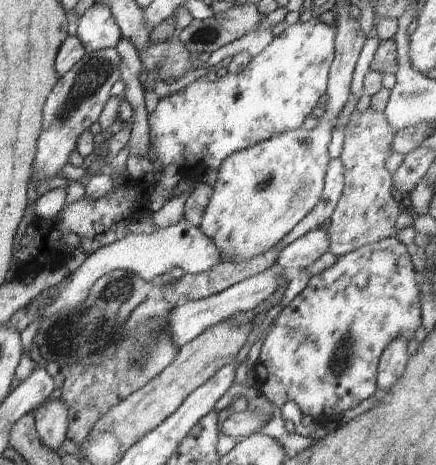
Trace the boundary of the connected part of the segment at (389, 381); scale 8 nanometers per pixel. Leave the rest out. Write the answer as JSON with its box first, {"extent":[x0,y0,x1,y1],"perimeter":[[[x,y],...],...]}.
{"extent":[377,339,409,393],"perimeter":[[[393,339],[385,347],[385,351],[380,357],[377,372],[377,387],[380,393],[391,389],[399,381],[409,357],[407,341],[403,341],[403,339]]]}

